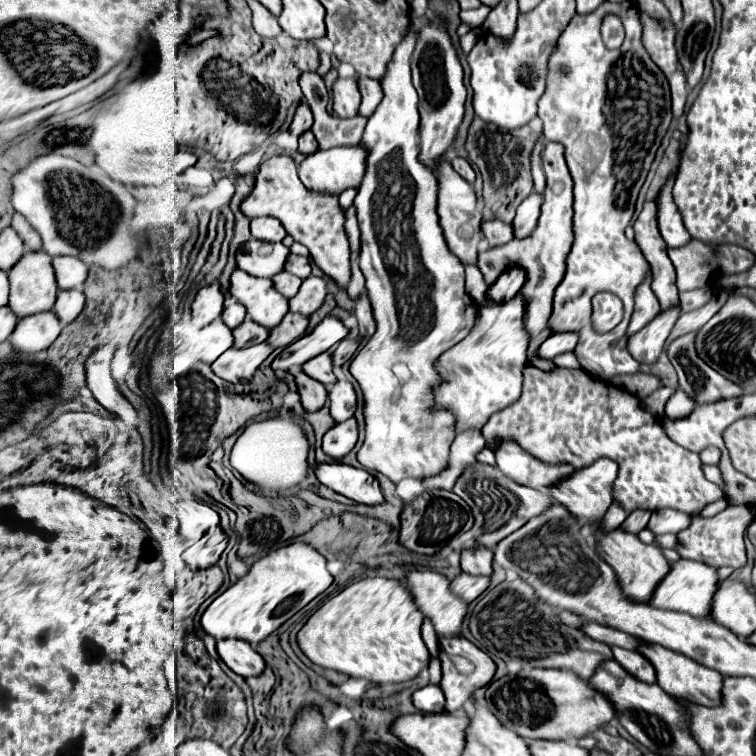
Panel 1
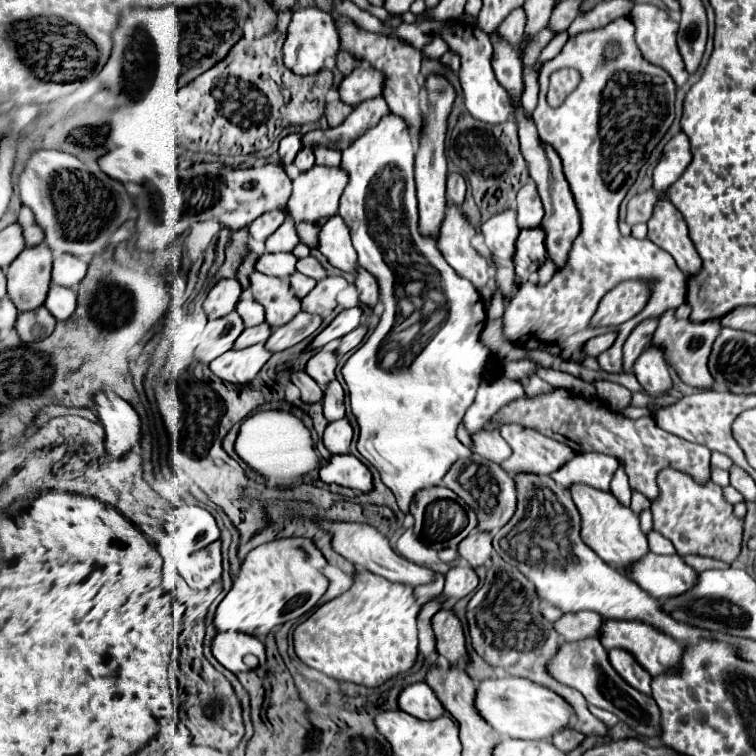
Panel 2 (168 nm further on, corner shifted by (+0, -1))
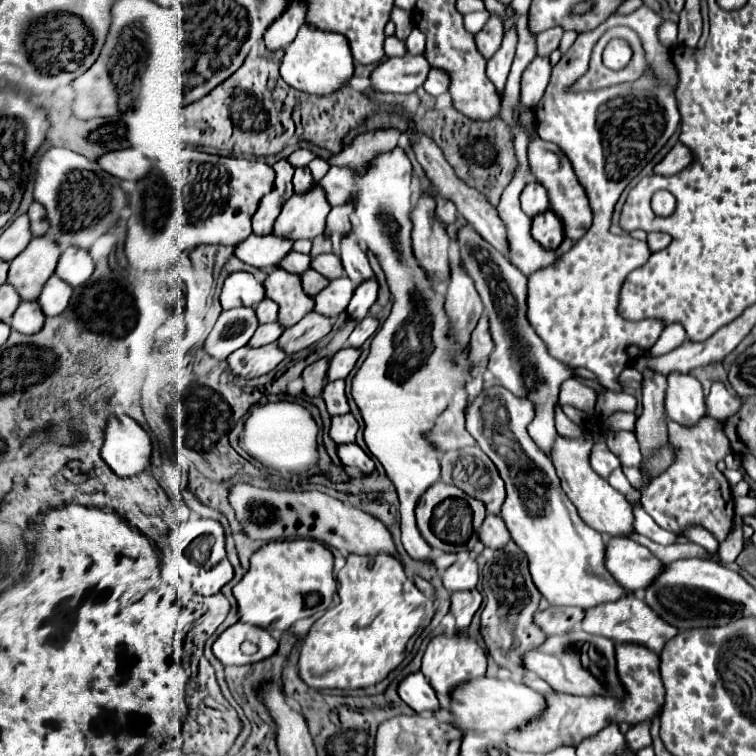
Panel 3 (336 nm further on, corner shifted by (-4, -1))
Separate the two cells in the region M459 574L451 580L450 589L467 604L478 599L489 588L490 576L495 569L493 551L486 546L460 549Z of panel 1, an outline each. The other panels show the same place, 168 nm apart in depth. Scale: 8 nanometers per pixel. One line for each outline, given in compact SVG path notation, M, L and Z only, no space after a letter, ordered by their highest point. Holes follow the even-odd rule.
M477 545L476 548L468 548L467 550L460 549L459 554L462 554L462 558L460 558L460 564L457 563L457 566L460 568L461 572L465 572L471 576L490 577L495 569L495 565L492 566L492 563L495 564L495 560L493 559L493 551L488 549L486 546Z
M459 571L451 580L450 589L467 604L478 599L489 588L489 576L471 576Z

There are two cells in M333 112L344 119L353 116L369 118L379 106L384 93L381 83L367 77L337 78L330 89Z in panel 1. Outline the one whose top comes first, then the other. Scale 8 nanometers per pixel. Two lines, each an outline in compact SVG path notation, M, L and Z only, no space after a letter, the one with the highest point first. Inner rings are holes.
M357 75L352 77L337 78L330 89L333 97L333 112L344 119L357 116L361 104L361 94L359 91Z
M359 77L358 86L361 94L361 104L357 115L367 119L372 116L376 107L379 106L384 96L383 89L381 83L367 77Z

